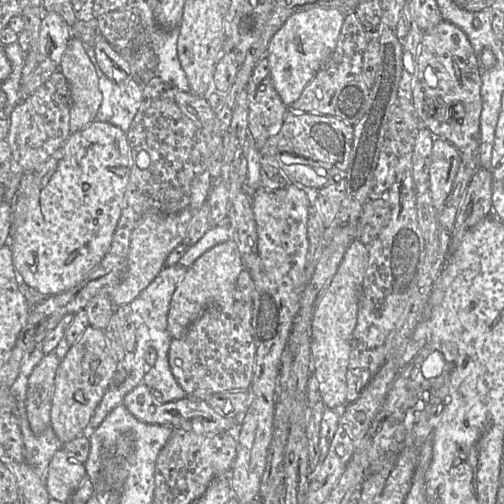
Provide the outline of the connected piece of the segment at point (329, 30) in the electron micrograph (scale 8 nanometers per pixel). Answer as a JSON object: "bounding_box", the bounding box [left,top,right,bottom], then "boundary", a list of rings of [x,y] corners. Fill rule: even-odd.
{"bounding_box":[266,3,346,106],"boundary":[[[315,3],[296,9],[297,12],[292,13],[271,37],[266,52],[272,86],[287,106],[298,100],[304,88],[332,55],[346,16],[338,8]]]}

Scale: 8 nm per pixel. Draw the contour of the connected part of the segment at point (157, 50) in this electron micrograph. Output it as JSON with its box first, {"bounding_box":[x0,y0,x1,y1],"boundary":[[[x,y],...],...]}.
{"bounding_box":[146,26,190,92],"boundary":[[[156,26],[151,32],[146,32],[146,43],[157,58],[155,75],[180,91],[190,92],[187,76],[177,55],[178,36],[178,27],[166,31]]]}

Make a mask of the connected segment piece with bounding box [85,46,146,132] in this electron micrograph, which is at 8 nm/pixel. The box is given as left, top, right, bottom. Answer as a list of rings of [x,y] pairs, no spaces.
[[[85,46],[85,48],[96,67],[99,89],[103,95],[96,120],[113,124],[127,132],[146,95],[134,79],[116,83],[104,75],[97,66],[92,46]]]

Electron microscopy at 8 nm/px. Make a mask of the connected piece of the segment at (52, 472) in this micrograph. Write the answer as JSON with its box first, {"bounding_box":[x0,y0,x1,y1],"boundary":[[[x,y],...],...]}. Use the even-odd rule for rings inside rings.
{"bounding_box":[45,450,87,502],"boundary":[[[57,450],[46,473],[45,485],[52,499],[65,502],[87,477],[84,464],[72,461],[64,450]]]}

